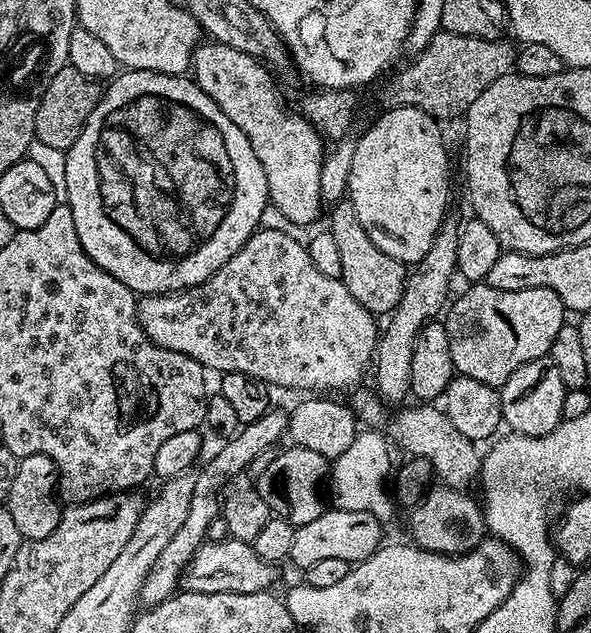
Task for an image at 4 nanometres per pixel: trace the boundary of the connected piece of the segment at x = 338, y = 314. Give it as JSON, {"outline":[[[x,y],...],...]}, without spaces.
{"outline":[[[259,228],[252,233],[250,240],[246,240],[246,244],[242,244],[242,248],[238,248],[234,256],[230,256],[230,260],[226,260],[226,264],[222,264],[222,268],[218,268],[218,272],[214,272],[214,276],[210,276],[202,284],[191,286],[189,290],[179,290],[177,294],[150,294],[141,297],[136,307],[136,321],[155,346],[166,348],[170,352],[182,352],[182,356],[190,356],[190,360],[203,366],[205,371],[220,370],[219,372],[224,374],[245,374],[254,376],[260,382],[267,382],[272,388],[281,386],[284,390],[304,390],[300,392],[348,392],[359,387],[363,383],[360,381],[363,380],[364,373],[367,370],[369,373],[373,365],[378,341],[377,319],[366,308],[362,308],[362,304],[358,304],[354,296],[350,296],[350,292],[339,278],[331,278],[314,268],[314,260],[310,260],[310,252],[305,243],[294,240],[294,236],[286,236],[286,232]]]}

